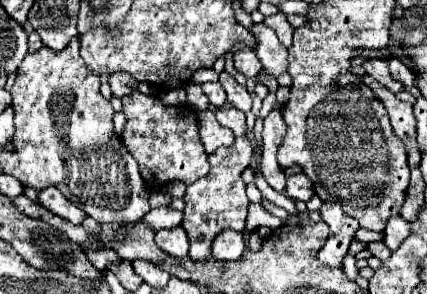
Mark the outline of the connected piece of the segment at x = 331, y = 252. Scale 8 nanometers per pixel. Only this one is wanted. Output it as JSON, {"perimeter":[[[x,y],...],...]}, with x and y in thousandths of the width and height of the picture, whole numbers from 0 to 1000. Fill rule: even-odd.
{"perimeter":[[[759,687],[749,728],[754,728],[754,748],[773,769],[773,803],[768,803],[768,823],[749,844],[745,891],[778,912],[801,905],[801,884],[815,857],[824,803],[838,782],[838,755],[815,728],[806,728],[796,694],[782,694],[782,687]]]}

